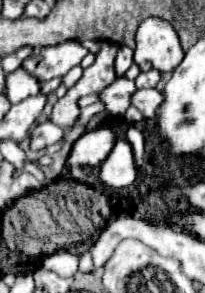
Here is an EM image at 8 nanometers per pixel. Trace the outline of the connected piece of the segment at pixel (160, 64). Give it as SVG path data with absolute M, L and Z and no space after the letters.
M150 17L140 23L134 49L134 63L140 67L140 71L174 71L182 59L184 51L180 47L176 31L168 21Z

